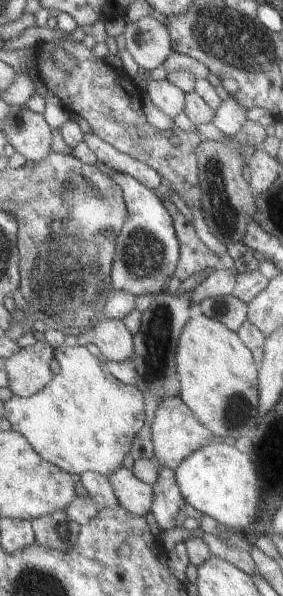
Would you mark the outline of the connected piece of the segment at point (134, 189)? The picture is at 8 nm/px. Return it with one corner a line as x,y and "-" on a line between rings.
126,174
108,175
115,181
125,203
125,220
117,233
109,283
113,291
127,291
133,297
165,291
178,261
178,243
171,217
161,203
161,191
145,189

